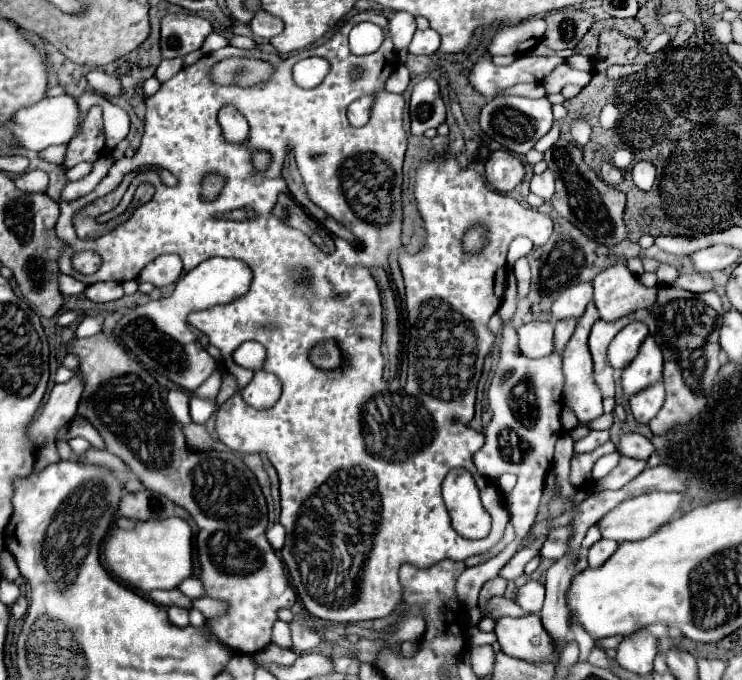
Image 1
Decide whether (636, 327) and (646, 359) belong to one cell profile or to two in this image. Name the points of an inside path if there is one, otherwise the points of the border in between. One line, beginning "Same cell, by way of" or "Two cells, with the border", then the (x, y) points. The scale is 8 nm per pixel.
Two cells, with the border (619, 378), (622, 371), (636, 358), (642, 343), (648, 338), (649, 334)

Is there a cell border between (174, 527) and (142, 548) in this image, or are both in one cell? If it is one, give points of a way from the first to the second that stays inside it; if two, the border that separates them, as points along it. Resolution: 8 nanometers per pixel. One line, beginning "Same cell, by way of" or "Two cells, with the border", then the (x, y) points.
Same cell, by way of (160, 545)

